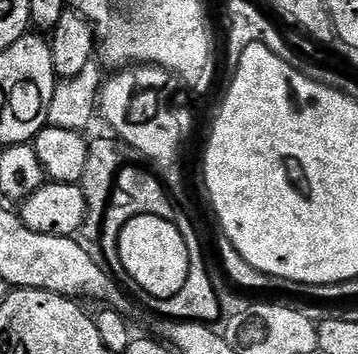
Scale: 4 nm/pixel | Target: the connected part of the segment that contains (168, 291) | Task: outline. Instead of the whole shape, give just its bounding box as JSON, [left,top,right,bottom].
[118,216,189,299]

